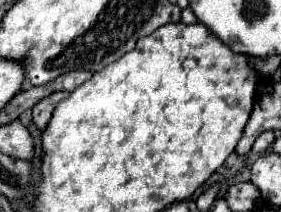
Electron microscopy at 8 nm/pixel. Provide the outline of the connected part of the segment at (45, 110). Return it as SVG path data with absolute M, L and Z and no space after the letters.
M57 92L57 94L49 94L49 98L43 98L41 102L37 102L37 106L33 106L33 122L37 128L45 128L49 118L51 118L51 112L53 108L57 106L57 102L61 102L63 98L67 98L69 92Z

